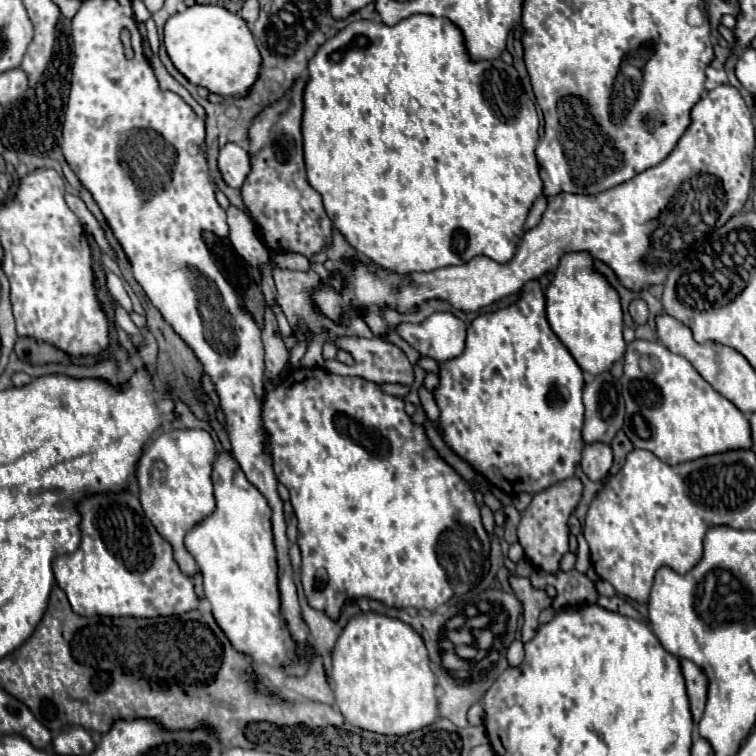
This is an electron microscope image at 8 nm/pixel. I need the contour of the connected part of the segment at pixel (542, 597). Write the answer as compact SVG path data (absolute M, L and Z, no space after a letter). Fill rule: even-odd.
M509 574L509 584L513 588L513 594L517 596L517 600L523 604L523 614L525 614L525 622L523 622L523 642L531 640L539 628L537 618L539 612L547 606L551 606L553 598L545 592L535 588L527 578L521 578L517 574Z

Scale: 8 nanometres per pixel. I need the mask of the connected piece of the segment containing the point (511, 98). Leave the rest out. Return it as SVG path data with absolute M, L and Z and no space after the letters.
M411 16L395 26L381 22L359 20L343 28L331 42L325 42L309 62L309 82L305 86L305 112L303 112L303 150L307 164L307 180L323 198L327 216L335 228L341 230L345 240L361 254L371 258L377 266L409 276L413 272L433 272L445 266L459 266L471 258L487 256L499 264L509 262L517 250L517 240L523 232L525 218L531 204L541 196L543 182L535 160L535 146L539 140L539 118L535 104L525 94L519 74L503 60L469 62L463 36L457 26L447 18Z

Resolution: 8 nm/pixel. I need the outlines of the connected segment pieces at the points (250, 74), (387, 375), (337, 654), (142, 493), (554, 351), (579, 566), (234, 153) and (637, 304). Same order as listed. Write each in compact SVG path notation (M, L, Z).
M195 4L183 12L177 12L167 18L165 22L165 48L173 62L173 66L195 86L203 86L213 94L219 96L239 96L251 82L255 82L255 74L259 72L259 50L255 50L255 40L243 18L231 14L221 6L207 6Z
M339 336L335 346L347 350L355 358L355 376L365 380L397 382L409 386L413 382L413 366L405 352L391 342L381 338L361 338L361 336Z
M375 612L355 616L333 648L331 668L337 706L353 726L387 736L403 736L437 720L435 674L421 636L405 622Z
M177 428L167 430L167 434L157 436L149 446L145 446L137 462L139 480L139 500L157 528L157 532L171 542L173 556L179 568L193 576L197 570L195 558L183 544L185 532L207 518L215 510L213 484L211 484L211 464L215 458L215 442L207 430L201 428Z
M539 280L523 286L519 300L505 308L477 316L469 330L461 356L439 362L439 386L433 398L439 406L439 432L445 444L489 484L509 496L527 492L531 496L557 482L575 476L583 452L583 370L569 350L553 334L545 314L545 294Z
M579 536L577 540L579 540L579 550L577 550L575 570L581 572L581 574L585 574L589 570L589 566L591 566L591 562L589 562L589 546L587 546L587 542L585 542L583 536Z
M225 144L219 150L219 158L217 158L217 166L221 172L221 178L225 180L227 186L231 188L239 188L243 184L243 176L247 178L249 174L249 156L247 150L237 146L237 144Z
M635 298L635 300L629 304L629 312L631 312L631 316L633 316L633 320L635 320L637 324L645 324L645 322L647 322L649 310L647 310L647 304L645 304L641 298Z

